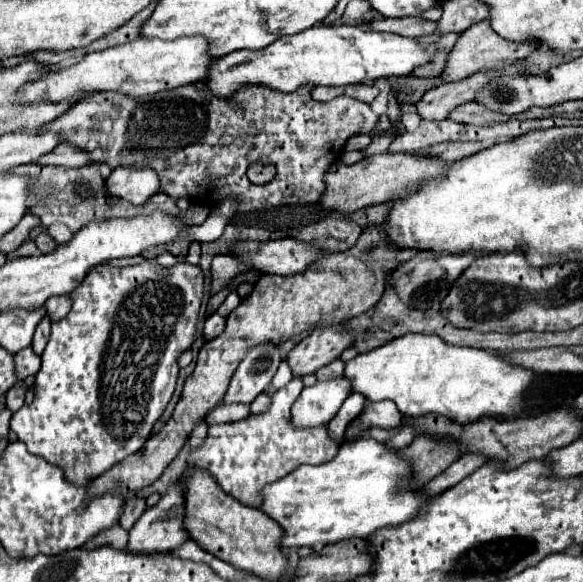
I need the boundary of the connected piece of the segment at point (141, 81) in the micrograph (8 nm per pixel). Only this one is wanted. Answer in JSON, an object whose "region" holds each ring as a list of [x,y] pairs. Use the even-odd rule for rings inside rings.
{"region":[[[202,35],[180,37],[174,41],[138,37],[130,43],[106,51],[88,53],[80,63],[72,67],[58,69],[34,83],[26,83],[22,89],[22,101],[36,101],[40,97],[48,101],[60,101],[74,97],[78,91],[84,93],[120,91],[132,97],[142,97],[164,89],[176,89],[182,85],[204,81],[212,61],[214,57],[210,55],[210,43]]]}

